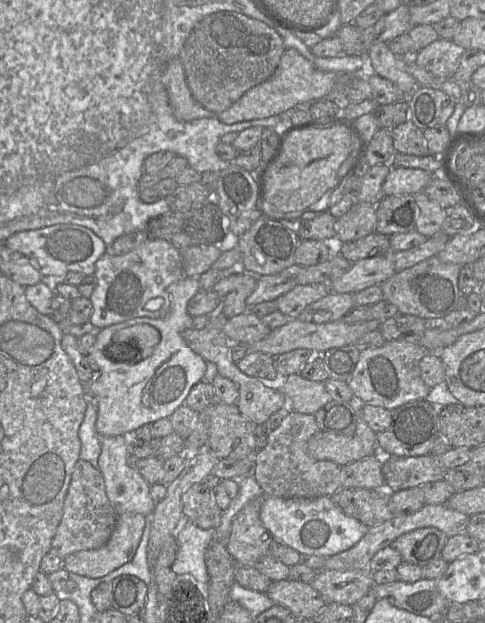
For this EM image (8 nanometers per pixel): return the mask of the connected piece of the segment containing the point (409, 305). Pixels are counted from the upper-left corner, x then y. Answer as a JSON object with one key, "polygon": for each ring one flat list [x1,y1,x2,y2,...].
{"polygon":[[437,256,406,268,380,284,383,300,395,305,399,313,433,321,440,320,457,308,461,296,458,278,462,266,442,262]]}

